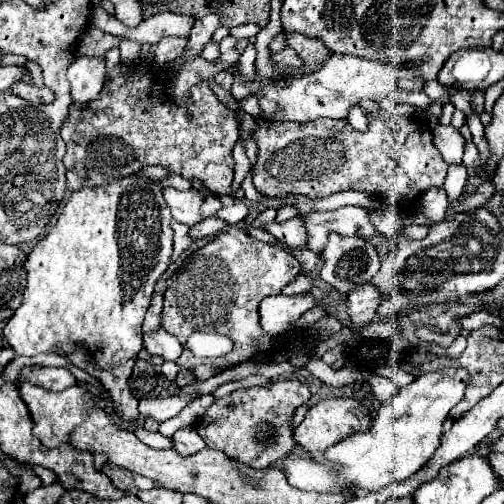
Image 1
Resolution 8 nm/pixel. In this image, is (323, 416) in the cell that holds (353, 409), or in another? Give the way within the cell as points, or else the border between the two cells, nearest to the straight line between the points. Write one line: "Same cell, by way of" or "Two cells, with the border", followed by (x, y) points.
Same cell, by way of (338, 410)

